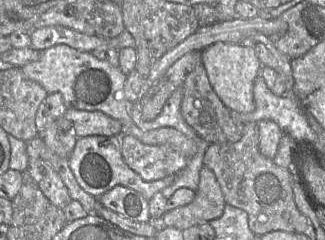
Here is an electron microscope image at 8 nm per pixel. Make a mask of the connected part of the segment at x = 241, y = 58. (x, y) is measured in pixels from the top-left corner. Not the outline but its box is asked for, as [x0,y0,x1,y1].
[201,42,262,113]

